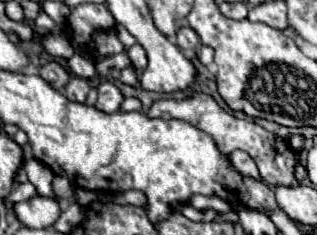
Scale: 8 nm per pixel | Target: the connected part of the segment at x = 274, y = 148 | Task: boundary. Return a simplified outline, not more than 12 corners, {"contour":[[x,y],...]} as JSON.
{"contour":[[210,94],[156,100],[148,118],[186,120],[222,154],[248,152],[268,186],[300,164],[286,142],[224,112]]}

